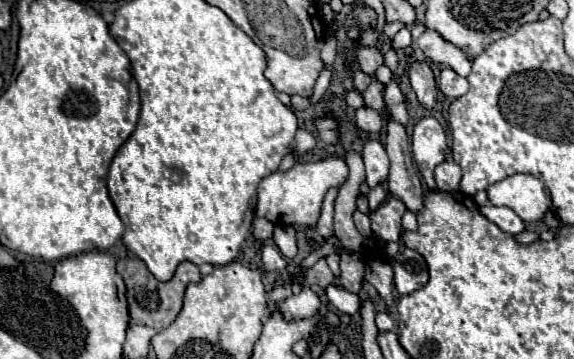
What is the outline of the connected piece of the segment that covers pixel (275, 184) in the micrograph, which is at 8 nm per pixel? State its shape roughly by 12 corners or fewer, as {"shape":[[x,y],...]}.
{"shape":[[339,153],[271,173],[255,215],[315,227],[349,167]]}

